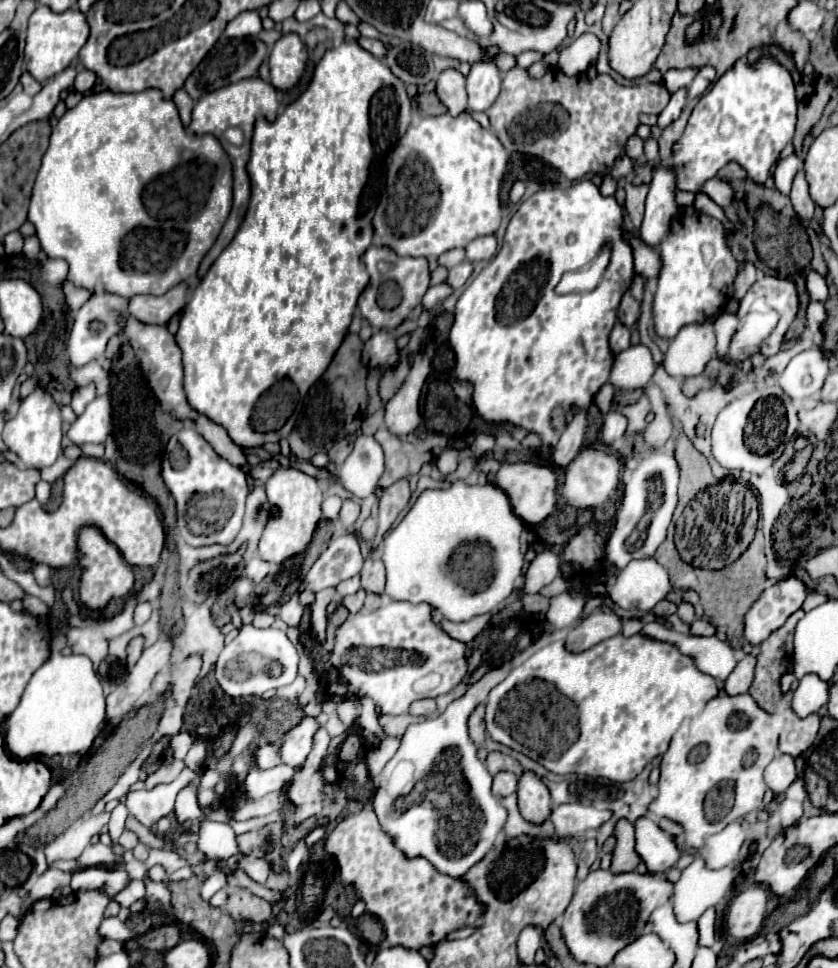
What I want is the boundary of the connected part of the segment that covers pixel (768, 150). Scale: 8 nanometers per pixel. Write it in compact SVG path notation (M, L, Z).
M740 59L740 61L734 65L734 69L726 71L726 73L708 89L708 93L702 95L702 99L698 101L698 105L694 107L694 111L692 111L692 115L690 115L690 119L688 119L688 125L686 125L686 129L684 129L682 139L674 145L674 159L676 159L676 165L678 165L678 189L682 189L682 191L698 191L704 181L716 177L718 169L722 169L722 167L724 167L726 163L730 163L732 159L734 159L736 163L740 163L740 165L748 171L748 177L750 177L752 181L756 181L756 183L766 183L766 179L770 177L770 169L776 165L776 159L778 159L780 151L792 141L794 125L796 125L796 95L794 95L794 81L792 81L790 73L788 73L782 65L778 65L774 59L762 59L762 61L756 65L756 69L746 67L746 59Z

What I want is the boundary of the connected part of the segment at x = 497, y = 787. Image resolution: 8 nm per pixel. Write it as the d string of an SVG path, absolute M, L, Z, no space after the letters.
M502 771L498 775L494 775L494 785L492 785L492 793L496 797L506 797L506 795L512 795L516 791L516 783L518 783L518 777L510 771Z

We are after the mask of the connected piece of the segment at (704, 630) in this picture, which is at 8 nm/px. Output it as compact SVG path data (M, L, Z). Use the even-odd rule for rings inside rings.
M696 619L692 623L692 635L716 635L716 625L706 619Z

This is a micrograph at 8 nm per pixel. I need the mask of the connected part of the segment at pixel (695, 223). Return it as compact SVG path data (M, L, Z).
M692 207L682 209L672 221L670 233L660 243L660 255L664 265L654 295L654 325L660 337L674 339L682 327L704 323L706 317L713 317L724 307L732 295L738 261L726 243L724 225Z

